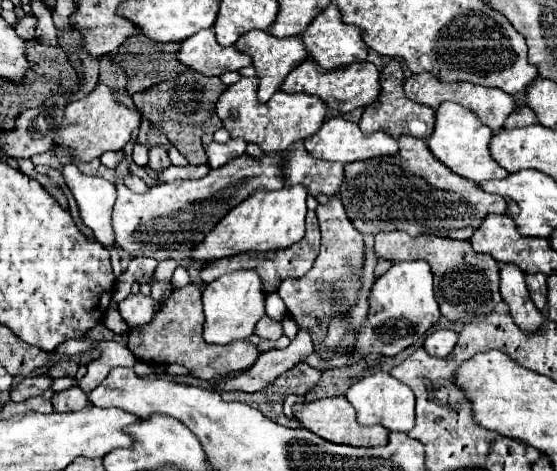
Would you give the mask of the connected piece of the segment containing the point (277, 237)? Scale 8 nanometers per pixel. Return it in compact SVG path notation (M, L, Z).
M293 185L283 187L279 191L265 191L257 189L247 201L241 201L215 229L191 251L191 257L195 261L213 261L221 257L231 257L245 251L273 251L273 249L285 249L305 235L305 213L307 213L307 187L305 185Z

